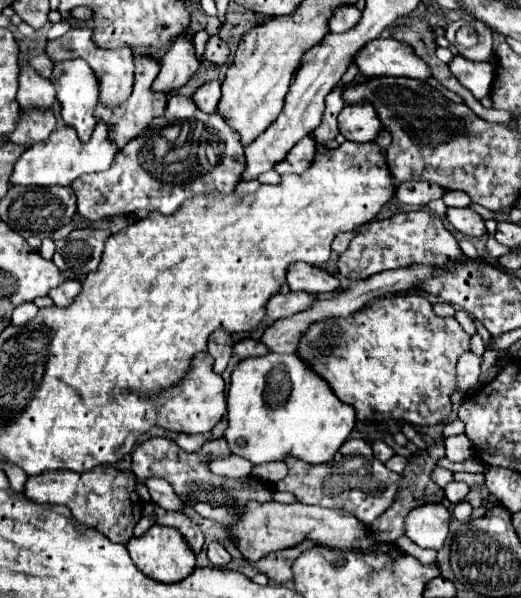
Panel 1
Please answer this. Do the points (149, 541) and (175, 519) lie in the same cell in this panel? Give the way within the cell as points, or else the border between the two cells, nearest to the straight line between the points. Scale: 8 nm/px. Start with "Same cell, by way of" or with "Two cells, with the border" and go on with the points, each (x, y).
Two cells, with the border (156, 524), (178, 529), (178, 532), (181, 532), (181, 535), (189, 540), (191, 549), (196, 554)

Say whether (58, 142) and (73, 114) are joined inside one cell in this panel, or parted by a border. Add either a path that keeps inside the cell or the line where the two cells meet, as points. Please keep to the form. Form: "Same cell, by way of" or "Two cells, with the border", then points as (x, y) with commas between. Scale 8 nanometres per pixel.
Two cells, with the border (64, 126), (72, 127), (77, 132), (78, 138), (83, 143), (86, 143), (95, 130), (96, 122)

